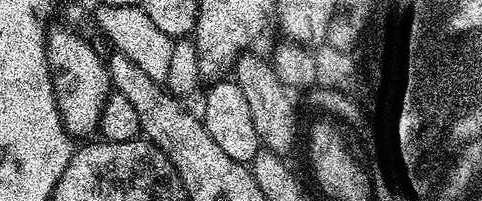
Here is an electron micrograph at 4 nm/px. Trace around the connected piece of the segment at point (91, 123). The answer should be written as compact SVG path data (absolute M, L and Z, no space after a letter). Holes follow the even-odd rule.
M71 27L56 28L47 33L48 65L54 82L54 98L66 130L73 138L88 138L97 131L103 104L107 100L112 79L108 77L105 57L96 53L88 40L83 40ZM84 136L84 137L80 137Z

